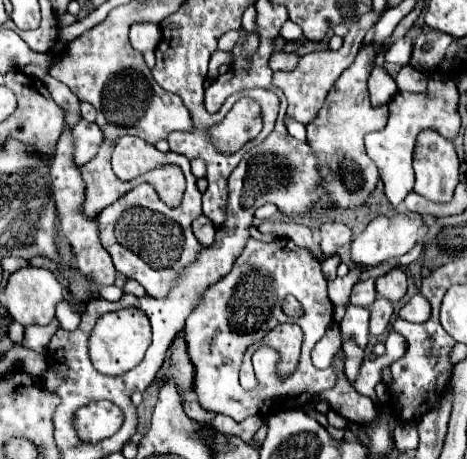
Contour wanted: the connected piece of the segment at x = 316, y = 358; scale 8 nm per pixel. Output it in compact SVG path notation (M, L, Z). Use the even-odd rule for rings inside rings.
M334 324L331 327L313 349L313 365L319 369L325 369L325 365L331 363L331 359L342 345L339 325Z

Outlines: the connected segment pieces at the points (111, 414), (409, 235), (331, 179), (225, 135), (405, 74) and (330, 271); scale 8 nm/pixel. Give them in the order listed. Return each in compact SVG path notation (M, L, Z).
M95 401L75 413L75 427L85 443L97 443L115 435L123 423L123 411L109 401Z
M391 215L391 217L375 217L367 229L353 239L351 243L351 259L361 265L361 267L375 267L379 263L383 263L389 257L401 257L407 251L411 251L411 247L417 243L419 239L419 229L425 225L425 217L423 215L415 215L413 219L407 215Z
M387 41L363 43L353 65L343 71L343 75L333 85L333 91L329 91L325 99L325 107L321 107L317 119L313 119L313 123L307 123L307 143L313 147L315 155L319 157L321 177L323 177L327 197L331 203L339 207L353 207L365 203L365 199L375 189L379 179L377 165L369 159L363 145L363 137L369 131L377 131L385 127L389 115L387 105L379 105L379 107L371 105L369 91L367 91L367 77L371 73L373 61L377 53L383 51L385 45Z
M243 97L233 105L233 109L227 113L227 117L221 123L209 129L209 135L221 151L233 153L241 149L247 141L255 139L261 127L263 121L261 121L259 103L249 97Z
M405 65L397 73L395 81L397 81L399 91L409 91L409 93L425 93L427 91L427 77L409 65Z
M335 253L335 255L331 255L331 257L327 257L325 261L323 261L323 273L325 273L325 277L327 279L335 279L337 277L337 267L339 267L339 263L341 263L341 257Z

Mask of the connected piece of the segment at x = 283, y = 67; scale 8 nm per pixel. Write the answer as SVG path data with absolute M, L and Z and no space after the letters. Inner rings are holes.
M277 51L271 55L269 67L273 71L293 71L293 67L297 67L299 63L299 55L297 53L285 53L285 51Z

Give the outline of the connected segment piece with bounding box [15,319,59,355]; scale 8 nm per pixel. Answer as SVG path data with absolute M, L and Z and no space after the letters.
M53 319L49 325L41 327L41 325L29 325L25 329L25 339L21 339L21 343L15 343L15 345L21 345L21 347L29 347L37 353L47 353L47 347L49 347L49 339L57 333L59 329L59 321Z

